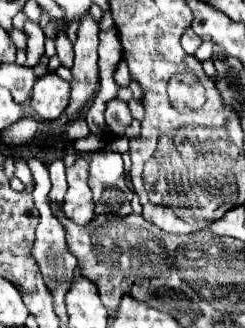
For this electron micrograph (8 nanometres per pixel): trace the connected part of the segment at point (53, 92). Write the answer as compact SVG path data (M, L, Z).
M44 74L32 88L32 108L40 120L58 118L70 100L70 84L58 74Z

